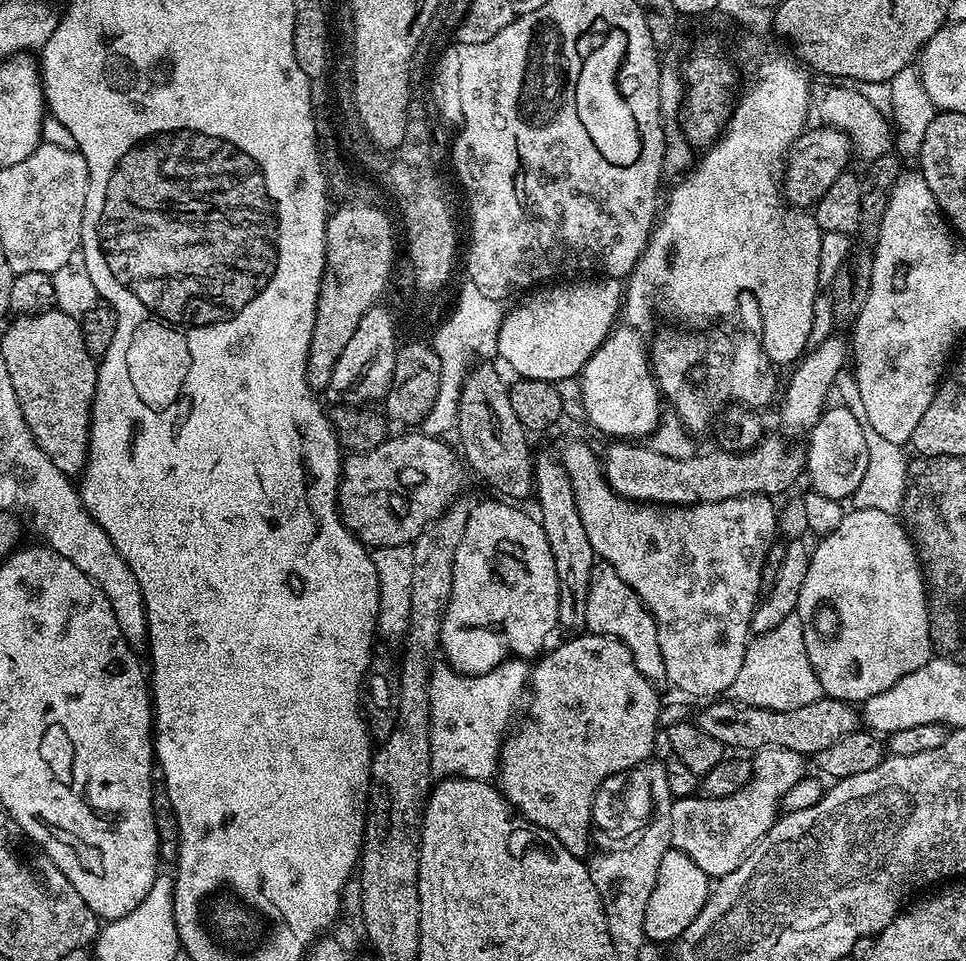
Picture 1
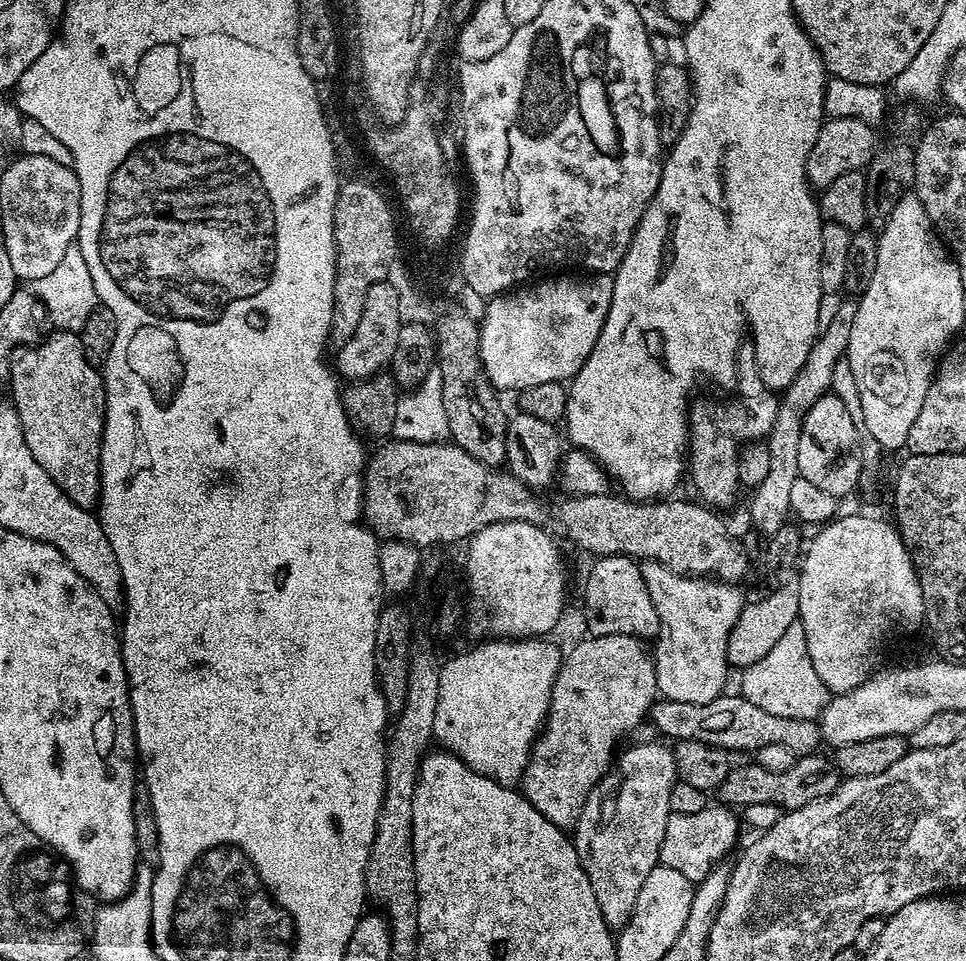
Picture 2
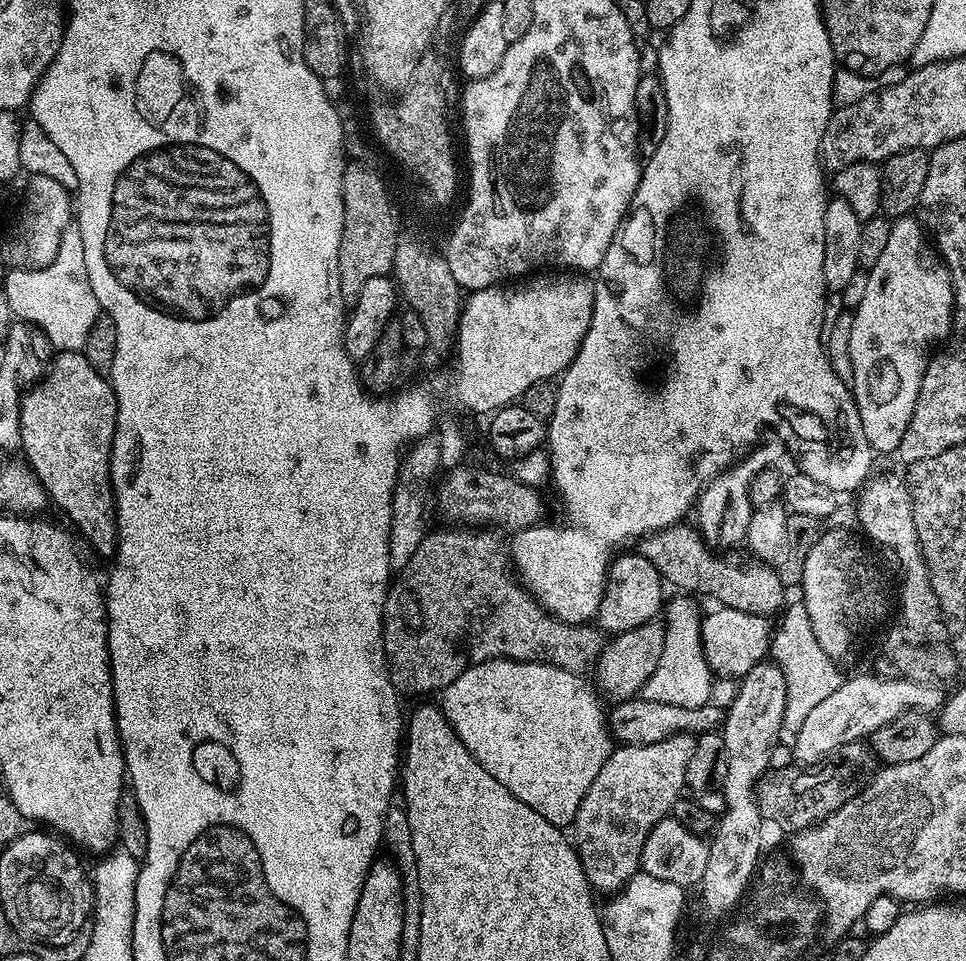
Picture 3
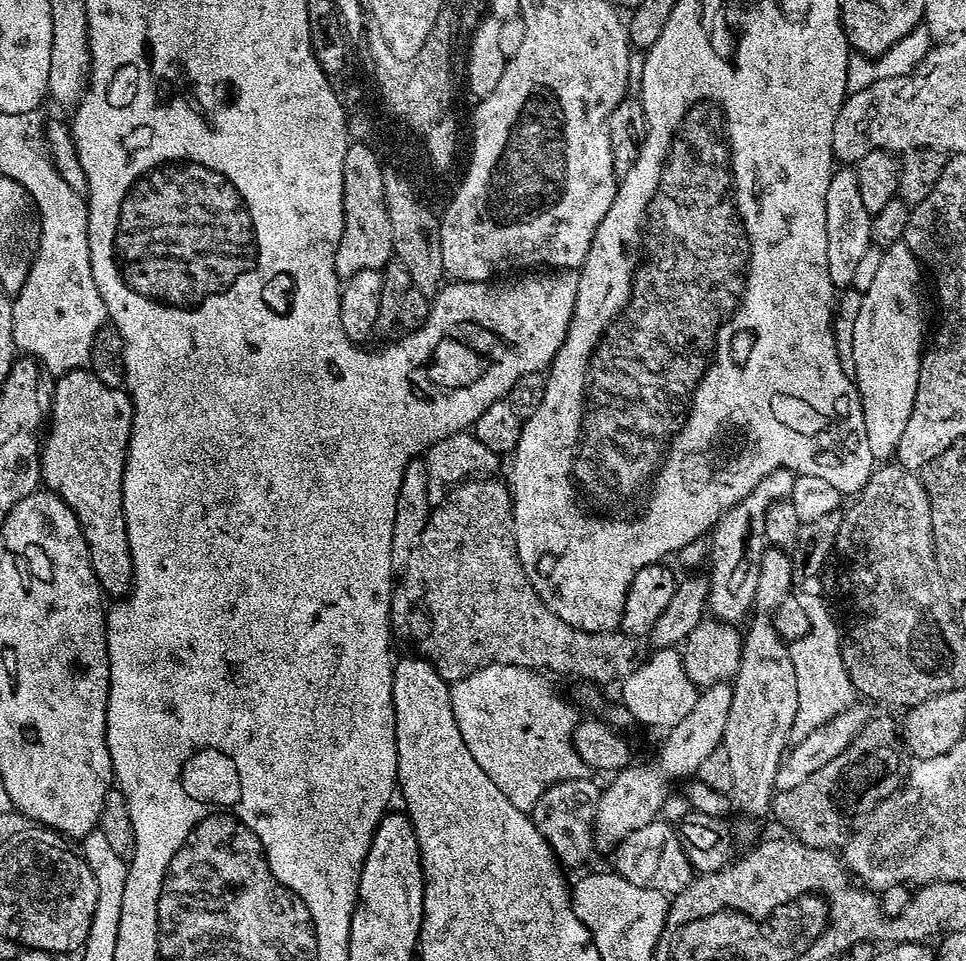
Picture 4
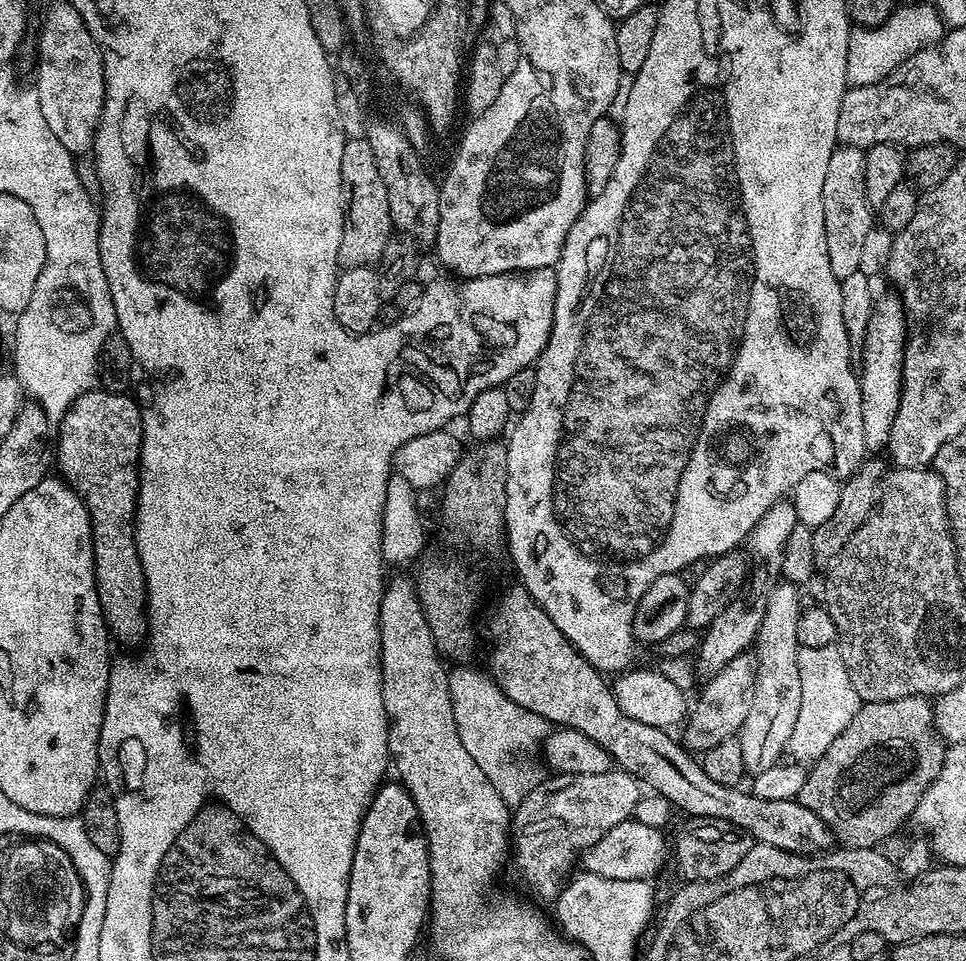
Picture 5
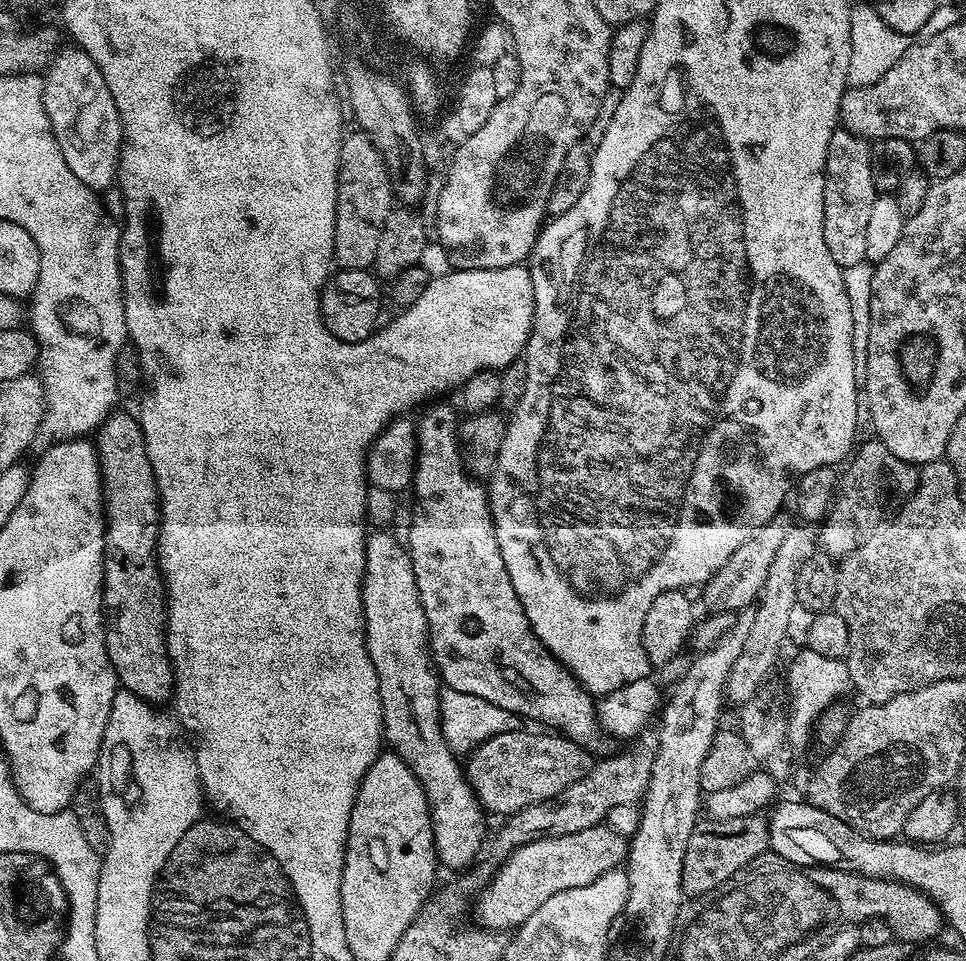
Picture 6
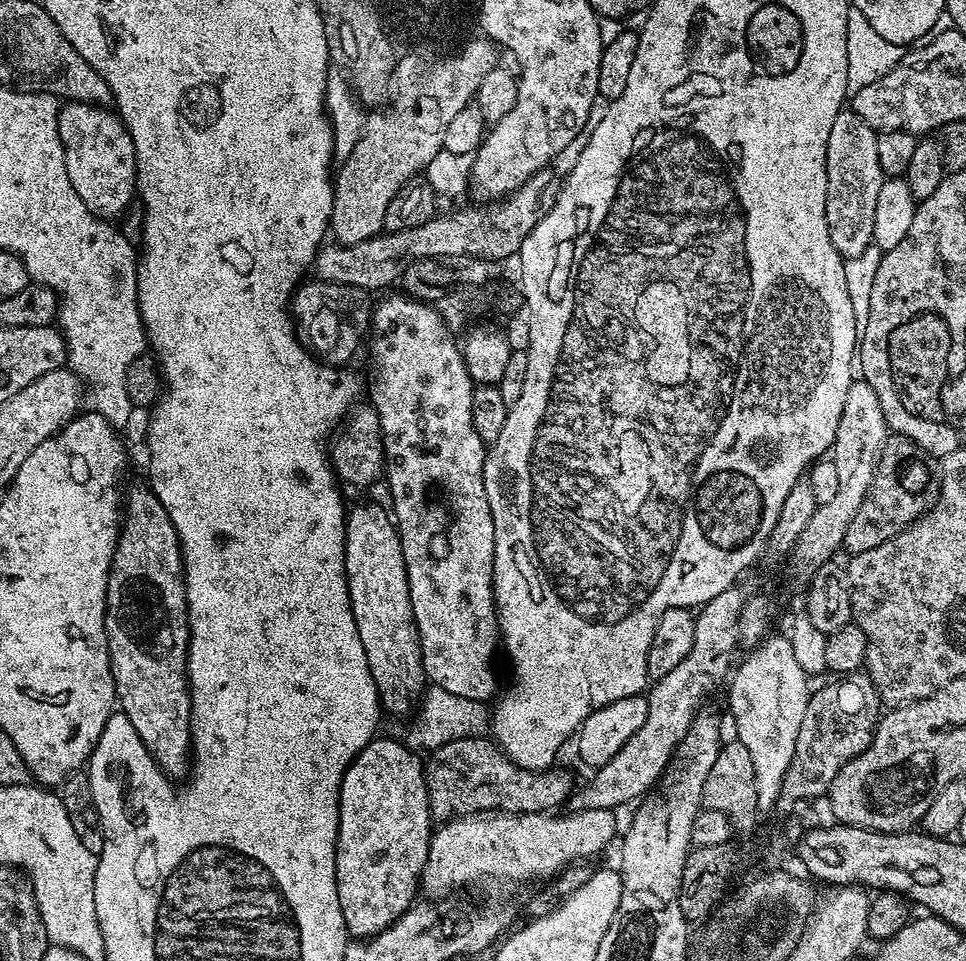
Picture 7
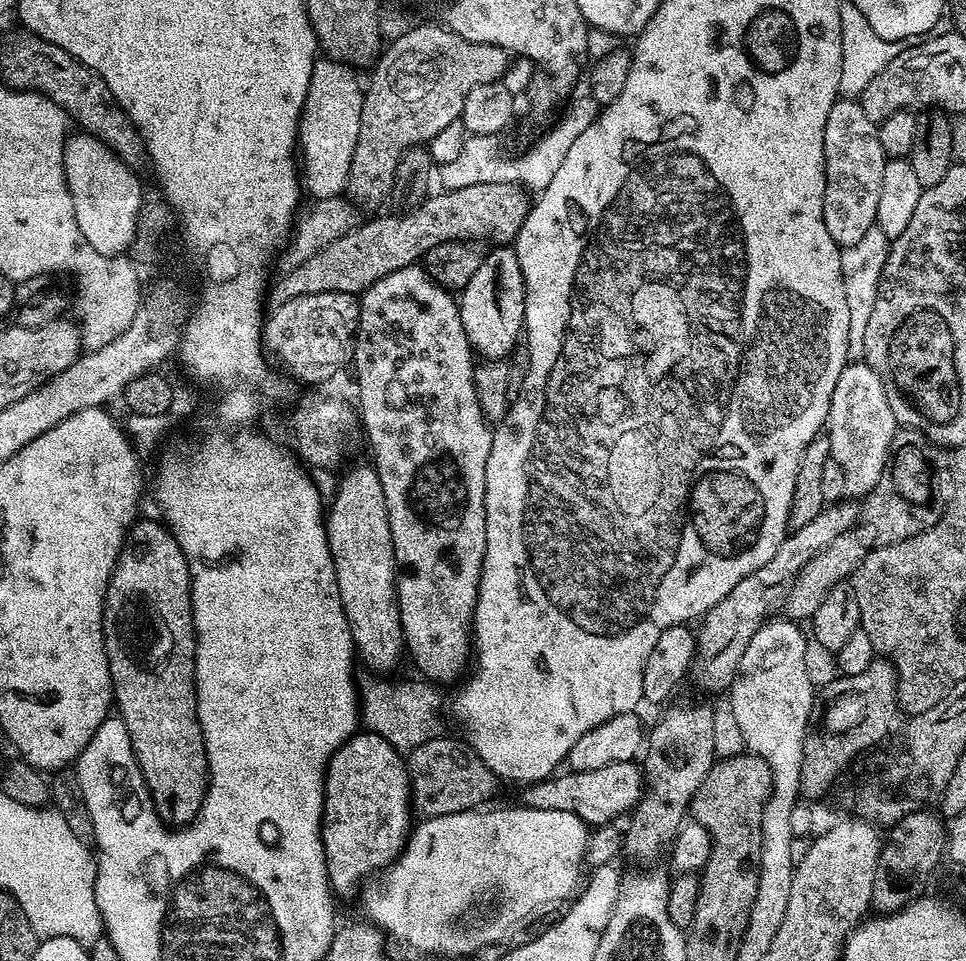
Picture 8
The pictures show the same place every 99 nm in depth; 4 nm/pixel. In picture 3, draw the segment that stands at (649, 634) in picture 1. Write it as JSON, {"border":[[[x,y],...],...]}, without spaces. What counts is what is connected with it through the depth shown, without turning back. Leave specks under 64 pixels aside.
{"border":[[[628,551],[617,555],[608,565],[608,577],[604,583],[602,602],[594,617],[600,631],[605,634],[634,630],[634,626],[642,626],[642,622],[657,619],[661,615],[662,605],[666,600],[666,595],[664,596],[666,584],[660,571],[654,566],[654,562],[641,556],[639,551]]]}

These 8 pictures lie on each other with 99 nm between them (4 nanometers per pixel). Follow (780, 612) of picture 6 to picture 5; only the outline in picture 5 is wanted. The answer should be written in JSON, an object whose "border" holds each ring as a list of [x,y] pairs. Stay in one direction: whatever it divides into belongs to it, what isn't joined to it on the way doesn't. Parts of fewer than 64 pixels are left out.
{"border":[[[751,651],[738,654],[738,658],[730,658],[730,662],[726,662],[726,666],[718,670],[718,674],[710,677],[696,704],[694,700],[691,705],[690,715],[686,720],[688,729],[685,730],[684,736],[682,735],[682,743],[689,752],[709,752],[711,748],[718,746],[718,742],[726,742],[739,733],[742,722],[746,720],[746,713],[750,710],[755,677],[756,658]]]}

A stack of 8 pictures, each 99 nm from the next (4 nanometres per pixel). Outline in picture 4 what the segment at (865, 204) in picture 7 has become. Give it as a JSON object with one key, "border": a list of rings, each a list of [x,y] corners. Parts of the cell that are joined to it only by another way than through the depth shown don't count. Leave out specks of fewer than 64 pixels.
{"border":[[[837,167],[830,178],[830,187],[826,189],[826,270],[830,270],[833,289],[849,287],[857,263],[865,256],[868,248],[873,247],[871,225],[872,213],[862,203],[855,167]]]}

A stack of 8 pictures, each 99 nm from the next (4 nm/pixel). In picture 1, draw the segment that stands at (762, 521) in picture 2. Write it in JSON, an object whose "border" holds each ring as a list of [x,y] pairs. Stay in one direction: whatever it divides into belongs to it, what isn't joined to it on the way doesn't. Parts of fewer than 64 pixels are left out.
{"border":[[[833,334],[828,336],[822,343],[815,345],[795,365],[792,370],[795,371],[788,380],[788,389],[784,392],[784,401],[780,404],[780,424],[786,431],[794,436],[798,436],[801,433],[802,436],[812,431],[812,427],[824,415],[825,407],[829,403],[828,392],[830,396],[830,389],[836,383],[837,374],[845,371],[846,364],[844,364],[844,359],[847,361],[849,356],[849,341],[845,337],[843,340],[839,334]]]}

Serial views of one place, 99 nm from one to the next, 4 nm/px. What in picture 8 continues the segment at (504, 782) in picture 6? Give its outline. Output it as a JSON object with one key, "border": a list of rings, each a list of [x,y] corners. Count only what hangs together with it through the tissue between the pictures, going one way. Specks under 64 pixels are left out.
{"border":[[[441,734],[435,740],[422,742],[416,748],[411,749],[406,756],[408,776],[412,780],[412,806],[424,818],[479,809],[487,805],[489,803],[487,800],[496,792],[498,777],[486,766],[486,762],[482,762],[482,758],[461,743],[459,739],[458,741],[447,740],[446,736]]]}

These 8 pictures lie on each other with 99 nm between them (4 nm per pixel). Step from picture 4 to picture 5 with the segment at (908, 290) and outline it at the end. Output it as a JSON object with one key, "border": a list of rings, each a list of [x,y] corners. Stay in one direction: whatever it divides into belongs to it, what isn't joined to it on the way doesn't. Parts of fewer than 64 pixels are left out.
{"border":[[[899,295],[884,296],[875,301],[870,322],[866,326],[864,347],[858,356],[858,379],[862,394],[862,430],[865,449],[887,449],[890,426],[894,426],[894,414],[898,414],[898,402],[902,394],[902,366],[904,344],[908,340],[908,318]]]}

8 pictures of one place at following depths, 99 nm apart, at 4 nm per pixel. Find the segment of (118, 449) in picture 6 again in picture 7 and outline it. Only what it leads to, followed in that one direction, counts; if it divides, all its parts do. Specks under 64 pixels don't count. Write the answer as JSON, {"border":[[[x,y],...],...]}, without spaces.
{"border":[[[147,483],[127,485],[120,537],[108,571],[104,625],[119,711],[169,778],[187,777],[192,747],[188,599],[180,539]]]}

